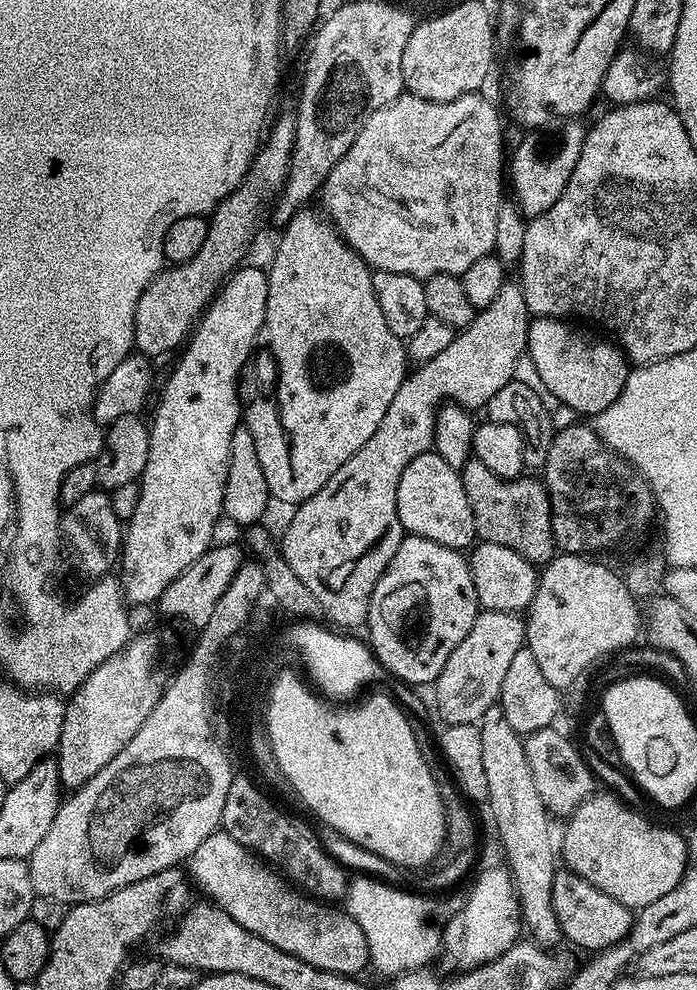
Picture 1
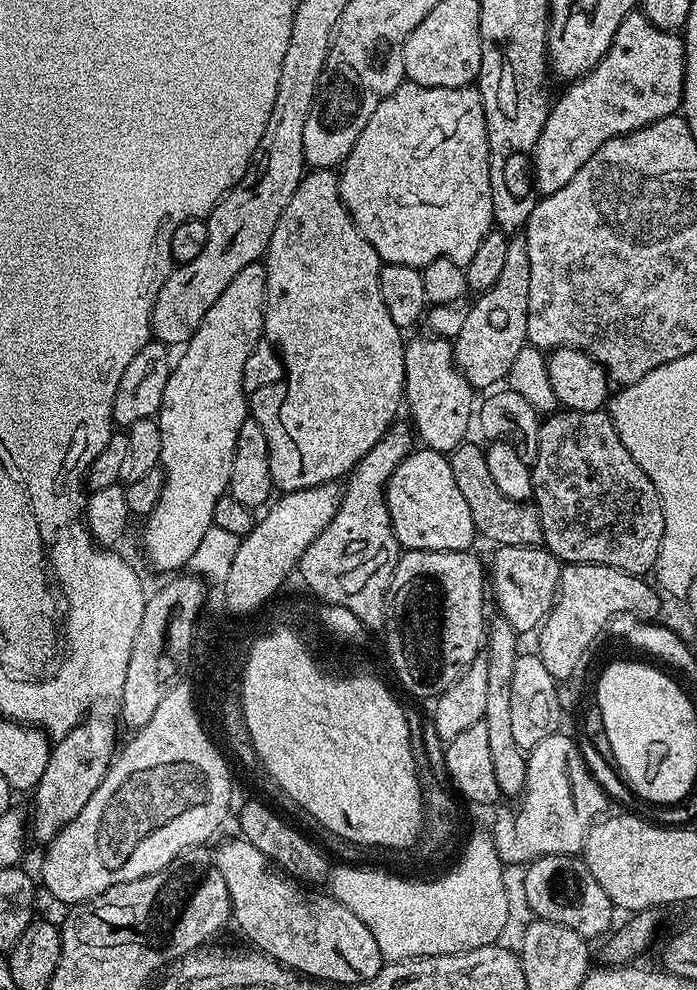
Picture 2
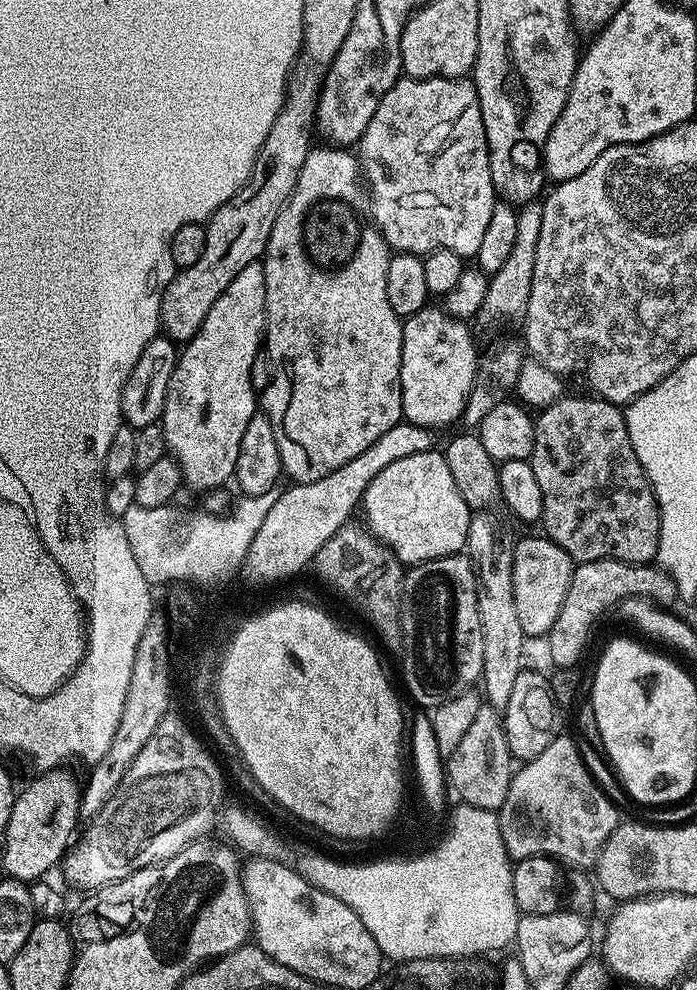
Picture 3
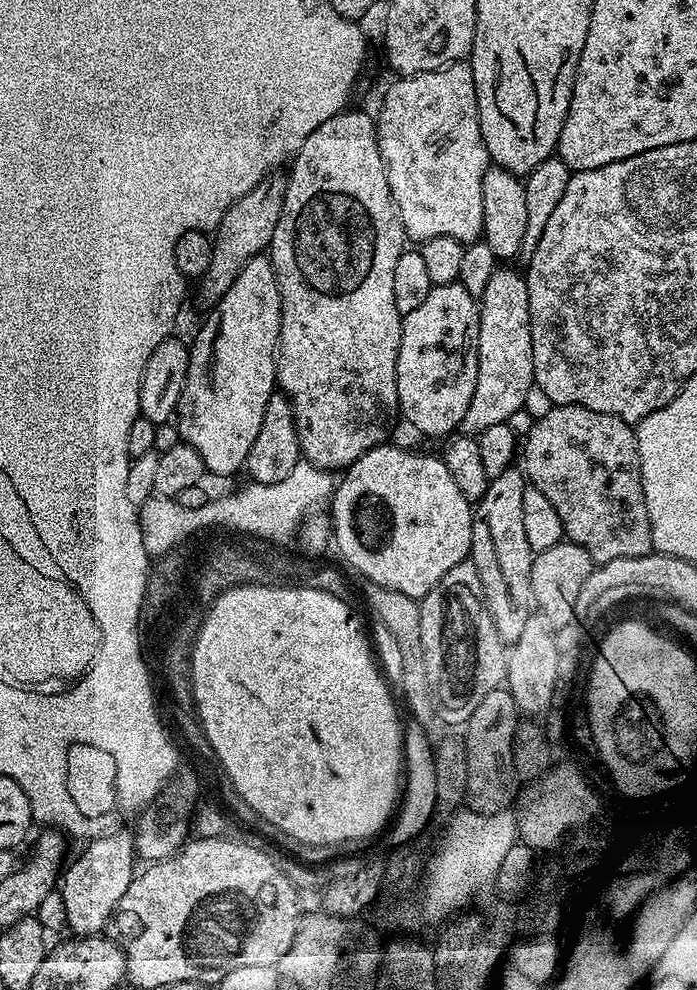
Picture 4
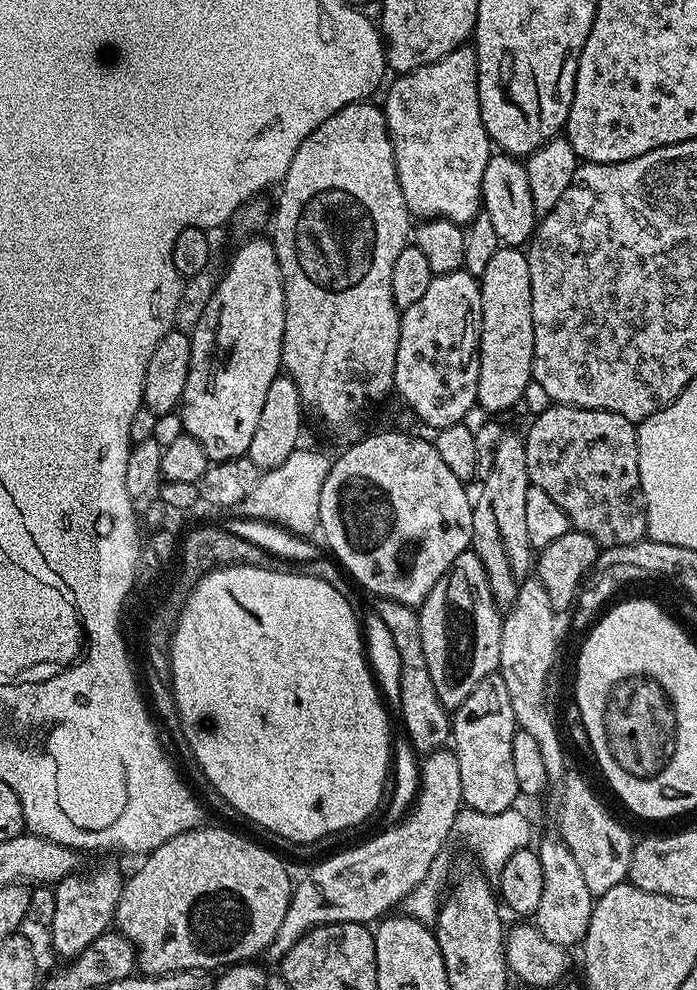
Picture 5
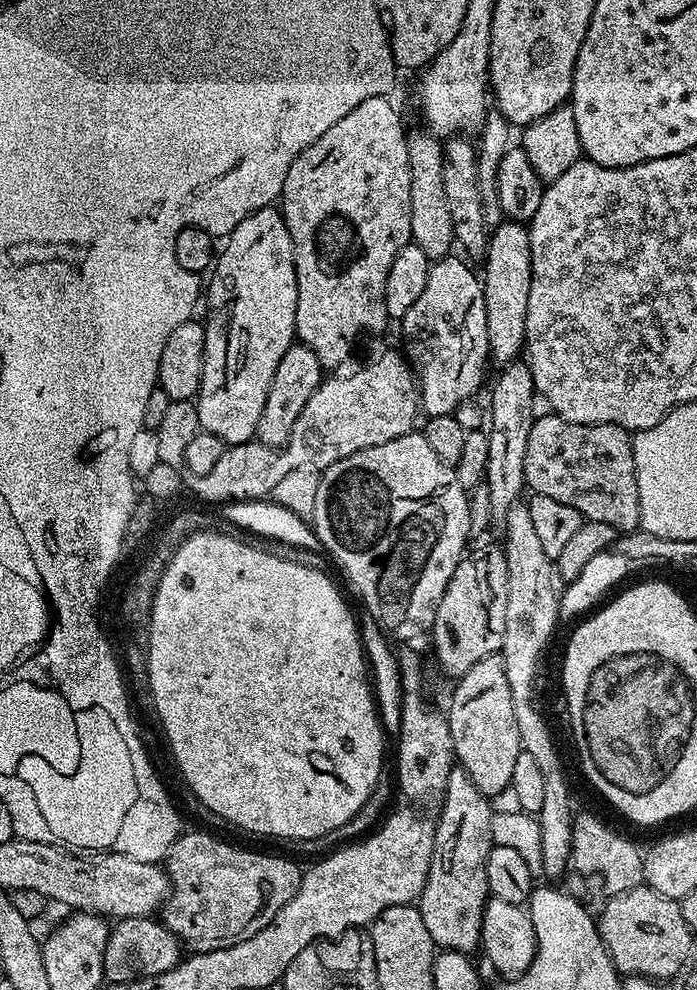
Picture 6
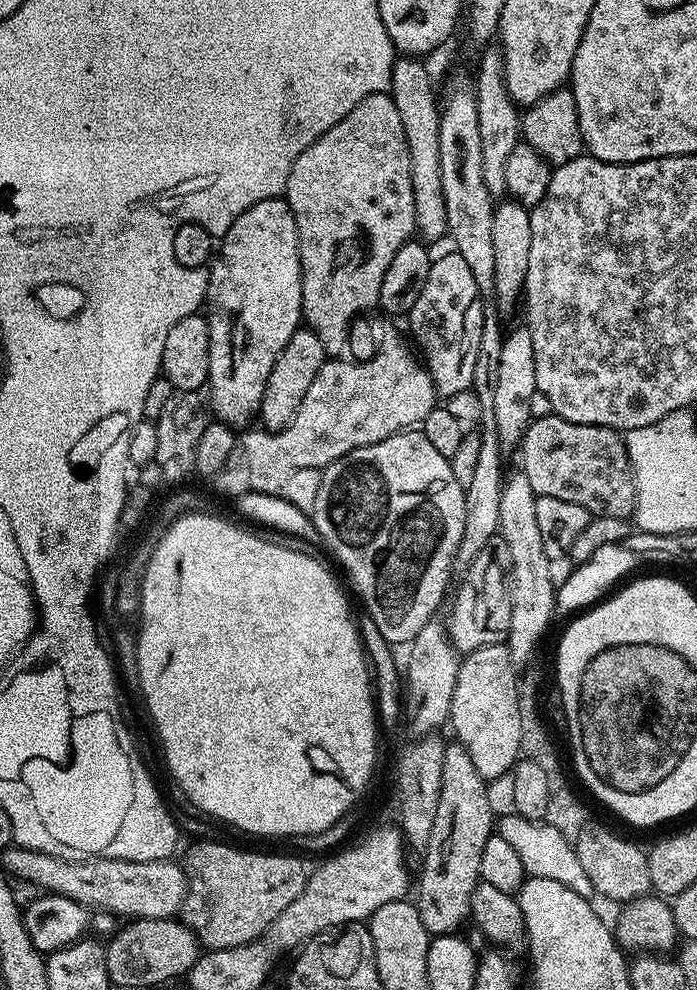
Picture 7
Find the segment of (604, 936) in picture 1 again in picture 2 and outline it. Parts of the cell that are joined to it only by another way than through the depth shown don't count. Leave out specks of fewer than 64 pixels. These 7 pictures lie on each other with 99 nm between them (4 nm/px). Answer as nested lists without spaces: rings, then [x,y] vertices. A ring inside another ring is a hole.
[[[575,855],[538,856],[523,869],[523,872],[524,900],[528,903],[533,917],[570,926],[570,930],[585,938],[600,935],[603,937],[613,927],[612,900],[606,894],[606,890],[598,886],[594,874],[590,874],[583,859]]]

